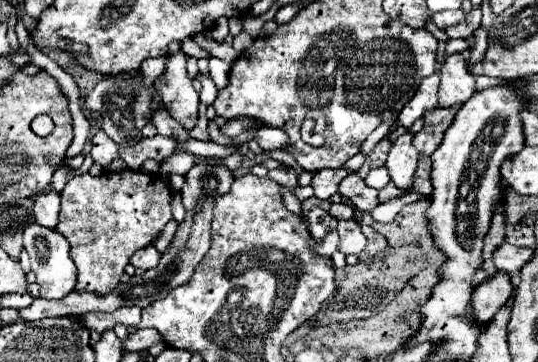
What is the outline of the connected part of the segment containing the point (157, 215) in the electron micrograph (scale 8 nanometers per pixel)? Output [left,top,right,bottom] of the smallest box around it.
[57,169,171,295]

